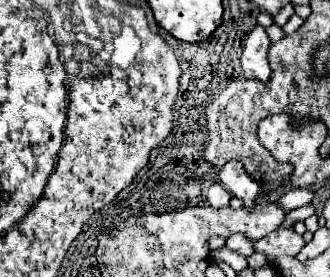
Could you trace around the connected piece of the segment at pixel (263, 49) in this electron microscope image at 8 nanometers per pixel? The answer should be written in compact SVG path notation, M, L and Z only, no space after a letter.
M255 27L247 41L245 41L245 49L241 55L241 65L243 65L243 77L245 79L259 79L259 81L267 81L269 79L269 61L267 61L267 49L269 49L271 41L265 35L263 27Z

